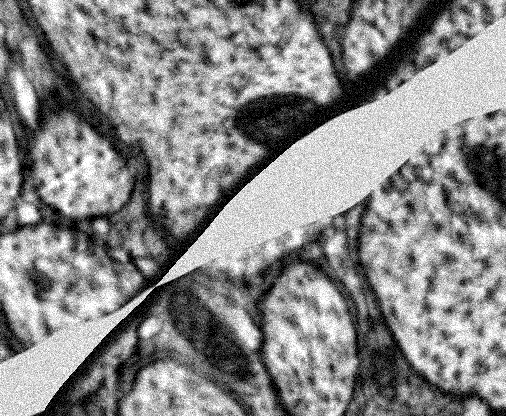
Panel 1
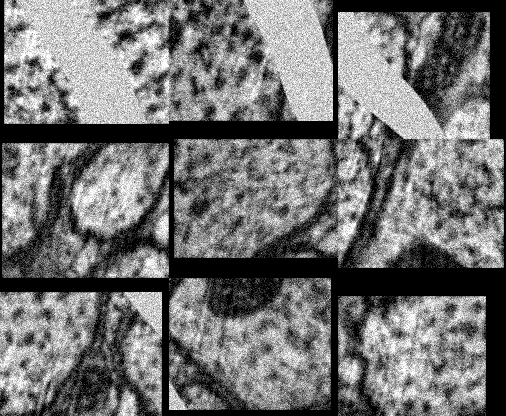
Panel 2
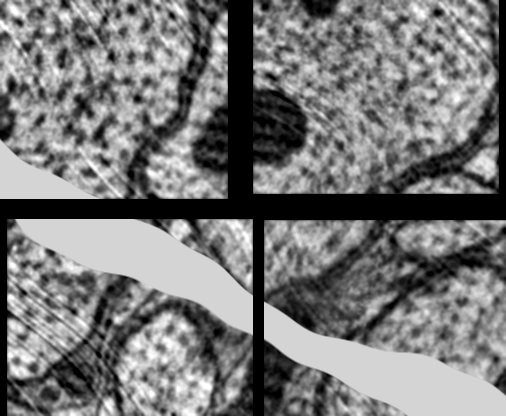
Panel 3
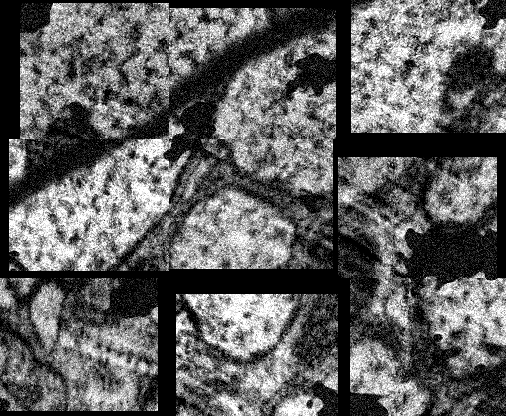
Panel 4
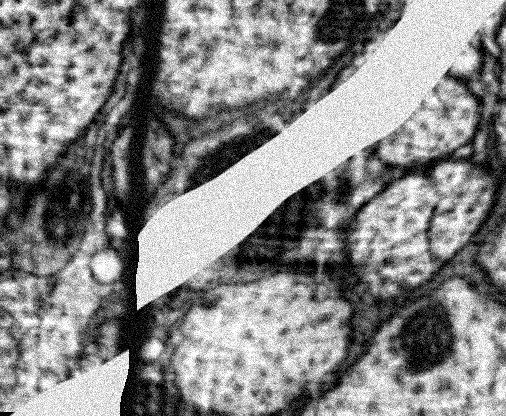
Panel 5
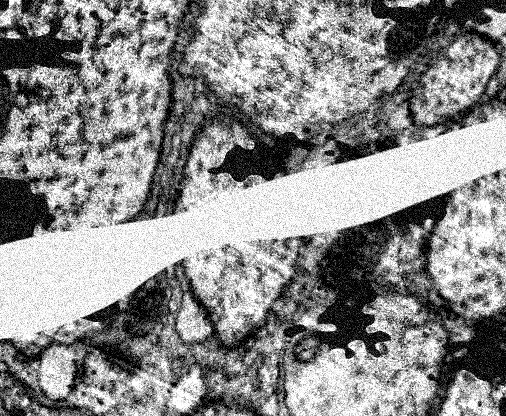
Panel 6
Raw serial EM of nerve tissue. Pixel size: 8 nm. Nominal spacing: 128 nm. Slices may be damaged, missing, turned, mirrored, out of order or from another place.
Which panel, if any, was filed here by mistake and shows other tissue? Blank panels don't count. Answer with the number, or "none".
none

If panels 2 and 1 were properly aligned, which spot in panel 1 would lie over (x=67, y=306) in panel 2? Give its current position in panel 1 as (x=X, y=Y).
(x=403, y=254)

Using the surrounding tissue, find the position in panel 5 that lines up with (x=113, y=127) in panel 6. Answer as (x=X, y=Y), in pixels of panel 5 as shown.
(x=62, y=66)

